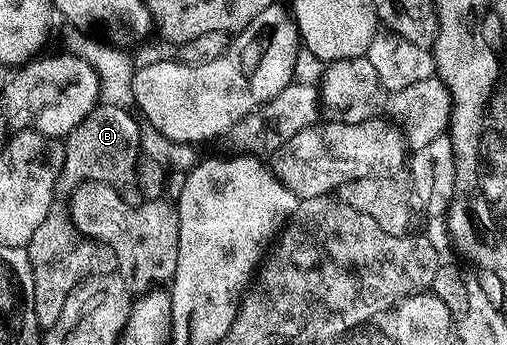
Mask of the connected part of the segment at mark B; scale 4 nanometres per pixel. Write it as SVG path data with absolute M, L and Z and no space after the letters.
M99 103L64 137L66 153L64 166L56 185L59 197L69 197L76 186L85 180L101 180L124 202L137 204L142 195L136 182L136 170L140 159L141 132L140 124L134 121L133 111L122 106Z

